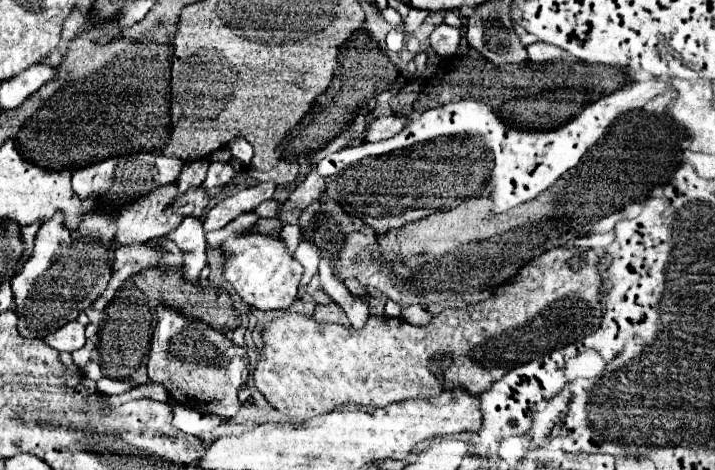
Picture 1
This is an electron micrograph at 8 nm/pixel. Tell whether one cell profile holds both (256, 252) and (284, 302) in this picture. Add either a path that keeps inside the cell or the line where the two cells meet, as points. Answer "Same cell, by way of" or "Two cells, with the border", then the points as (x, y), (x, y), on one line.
Same cell, by way of (269, 296)

